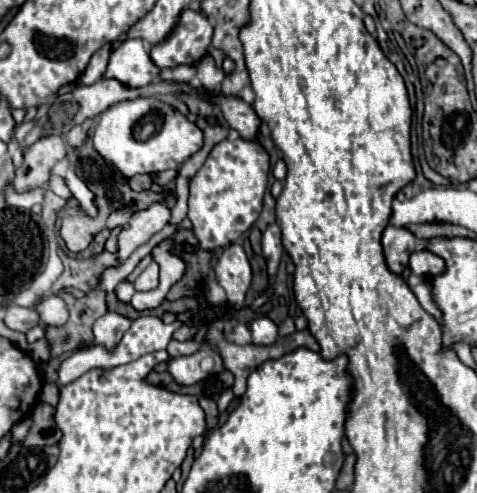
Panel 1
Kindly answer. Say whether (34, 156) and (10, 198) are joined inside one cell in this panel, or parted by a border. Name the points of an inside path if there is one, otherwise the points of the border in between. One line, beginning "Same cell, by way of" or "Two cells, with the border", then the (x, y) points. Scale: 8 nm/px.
Two cells, with the border (13, 182), (16, 191), (25, 191), (42, 187)

